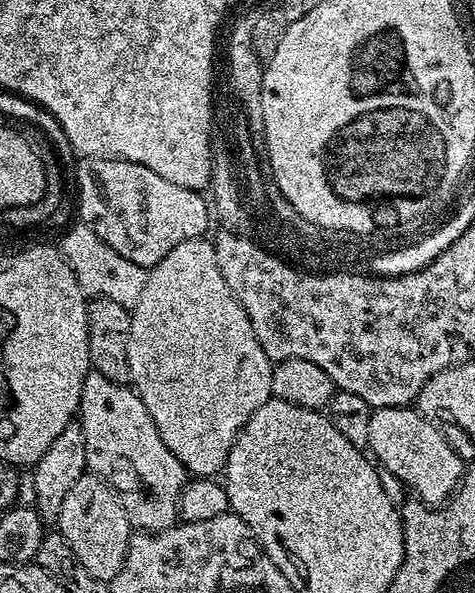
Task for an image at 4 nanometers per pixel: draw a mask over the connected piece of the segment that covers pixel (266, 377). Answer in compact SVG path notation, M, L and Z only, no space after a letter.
M201 237L199 239L191 239L190 241L186 241L182 245L178 245L178 249L170 249L170 253L168 254L168 259L171 260L172 263L172 279L168 279L168 259L163 259L162 261L158 261L158 265L151 270L148 271L148 280L146 281L146 289L142 289L142 297L138 297L138 301L136 302L136 306L131 308L132 312L132 324L130 325L130 337L128 338L128 364L130 365L130 373L132 374L130 383L134 388L137 395L140 396L140 399L146 405L146 409L150 413L150 417L152 419L236 419L236 415L244 415L244 423L246 421L250 421L250 417L256 412L256 410L261 407L265 403L265 401L272 398L272 390L270 389L270 377L272 376L272 369L274 366L273 360L269 359L267 353L262 349L262 345L258 345L258 339L256 334L254 333L252 326L248 321L248 315L245 314L242 309L242 305L240 304L238 299L235 299L232 295L232 290L228 288L226 285L226 281L222 277L222 273L220 272L220 266L218 265L218 261L216 260L216 249L215 246L211 242L207 243L207 238Z

